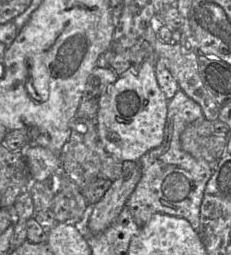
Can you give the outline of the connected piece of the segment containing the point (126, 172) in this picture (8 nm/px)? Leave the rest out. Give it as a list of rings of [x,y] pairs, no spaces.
[[[139,162],[122,163],[121,176],[112,183],[101,200],[92,206],[88,220],[88,228],[92,234],[104,232],[116,220],[141,178]]]

